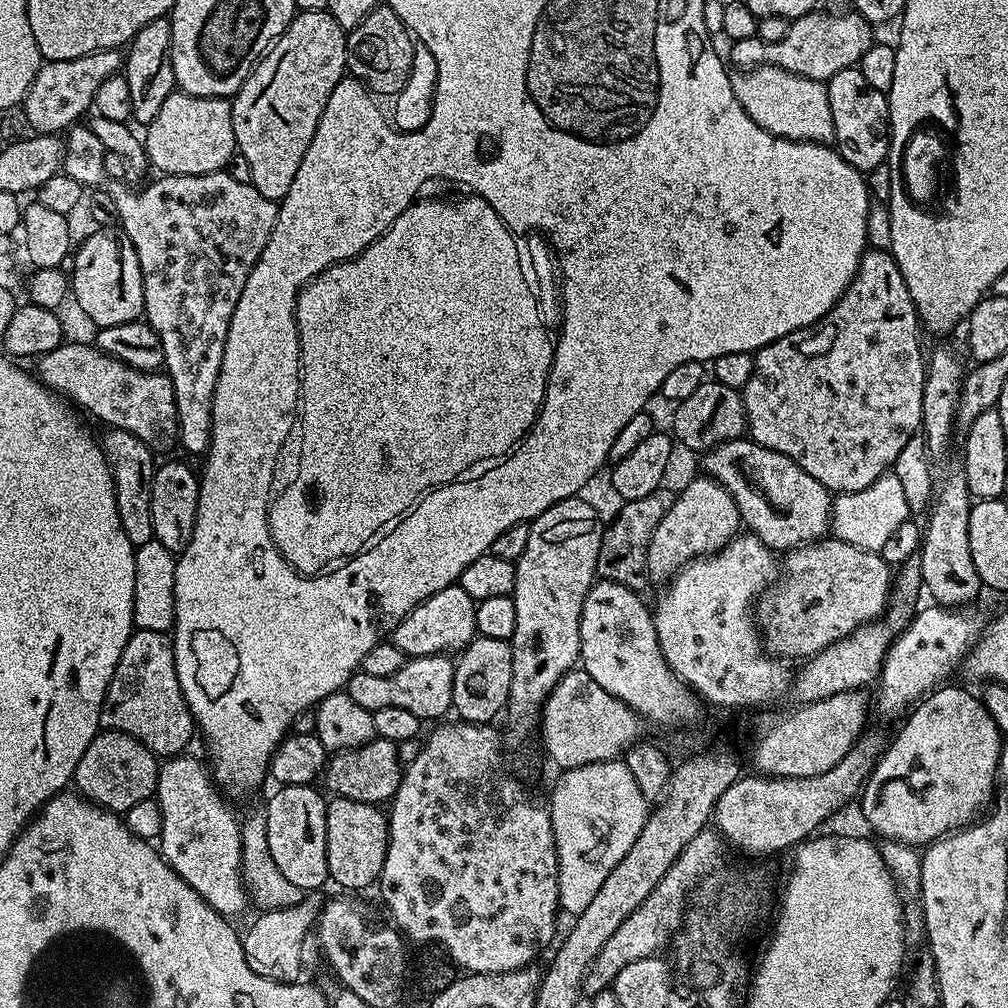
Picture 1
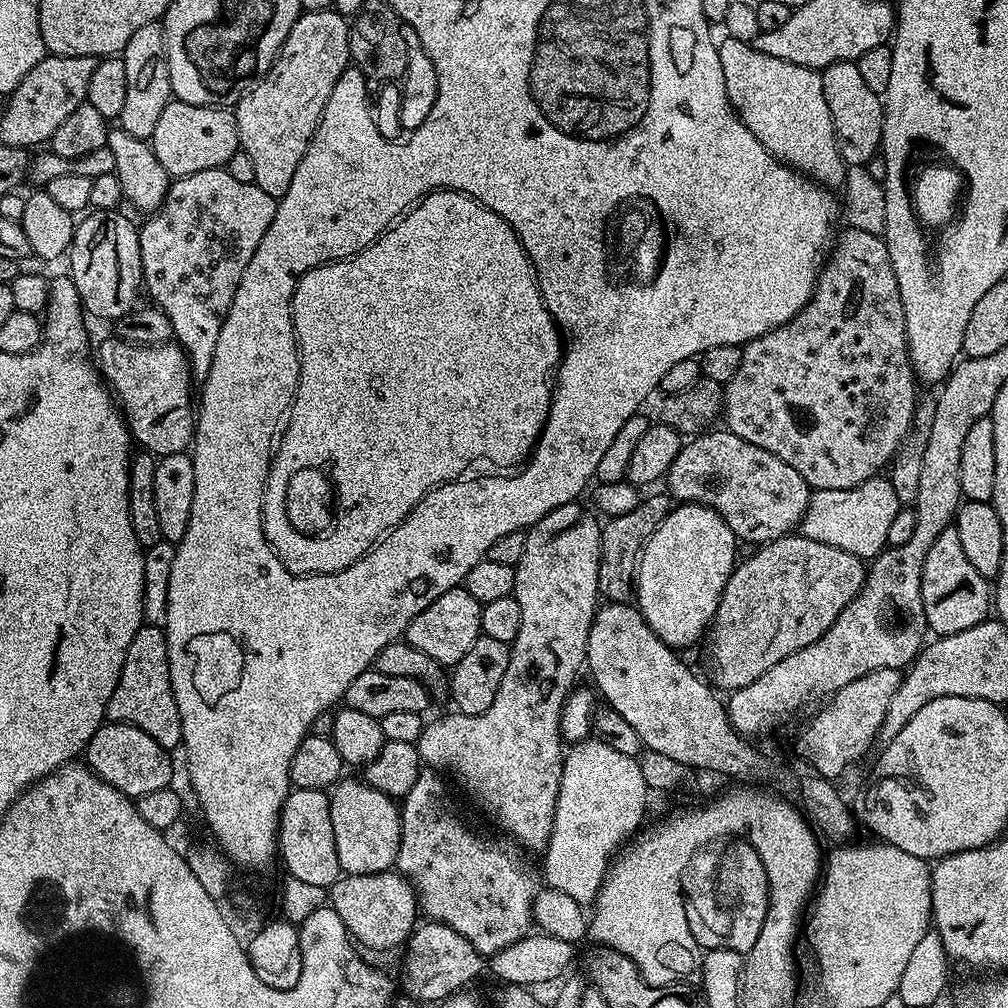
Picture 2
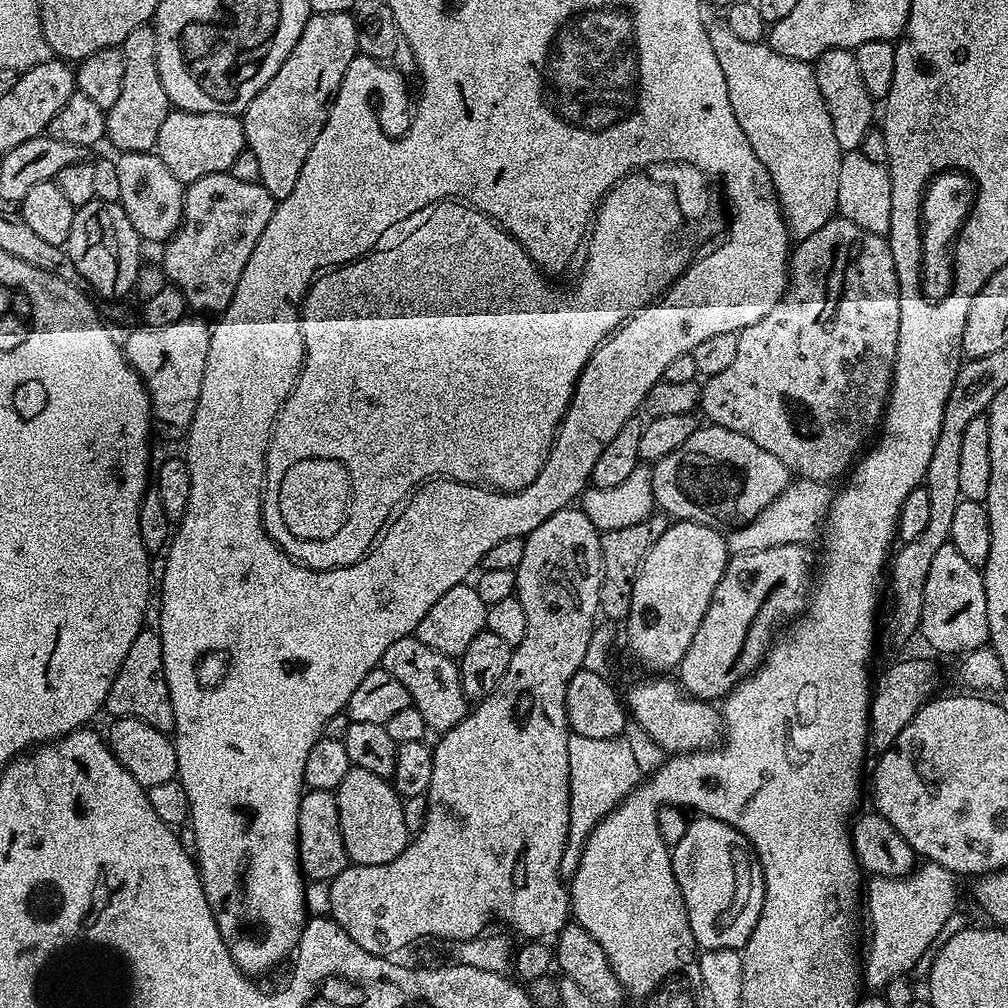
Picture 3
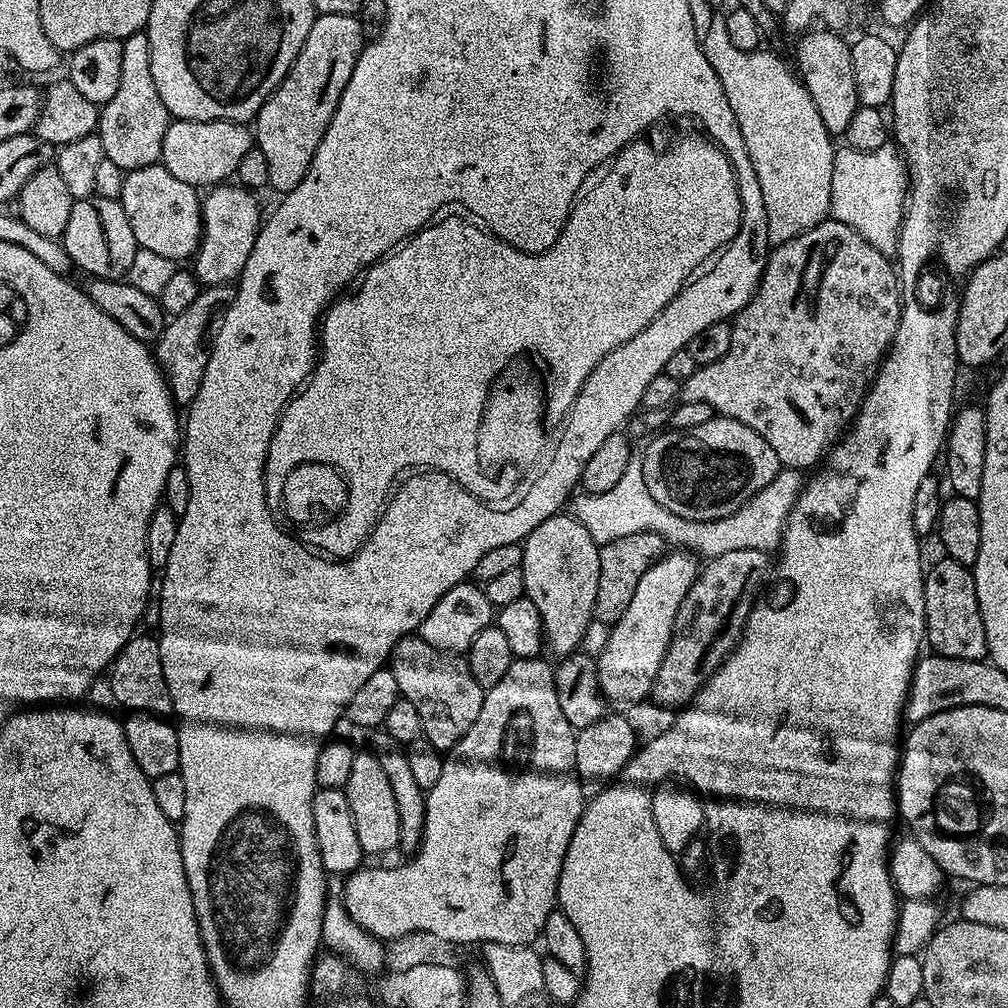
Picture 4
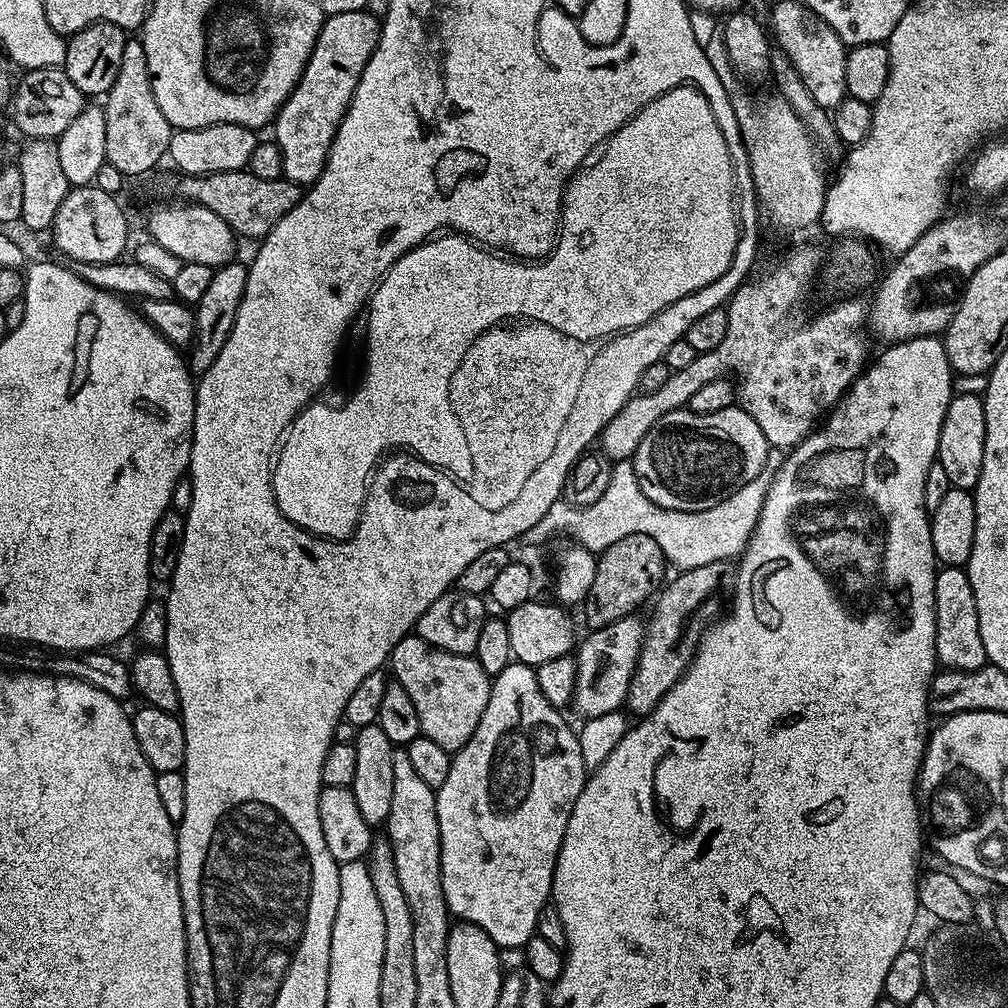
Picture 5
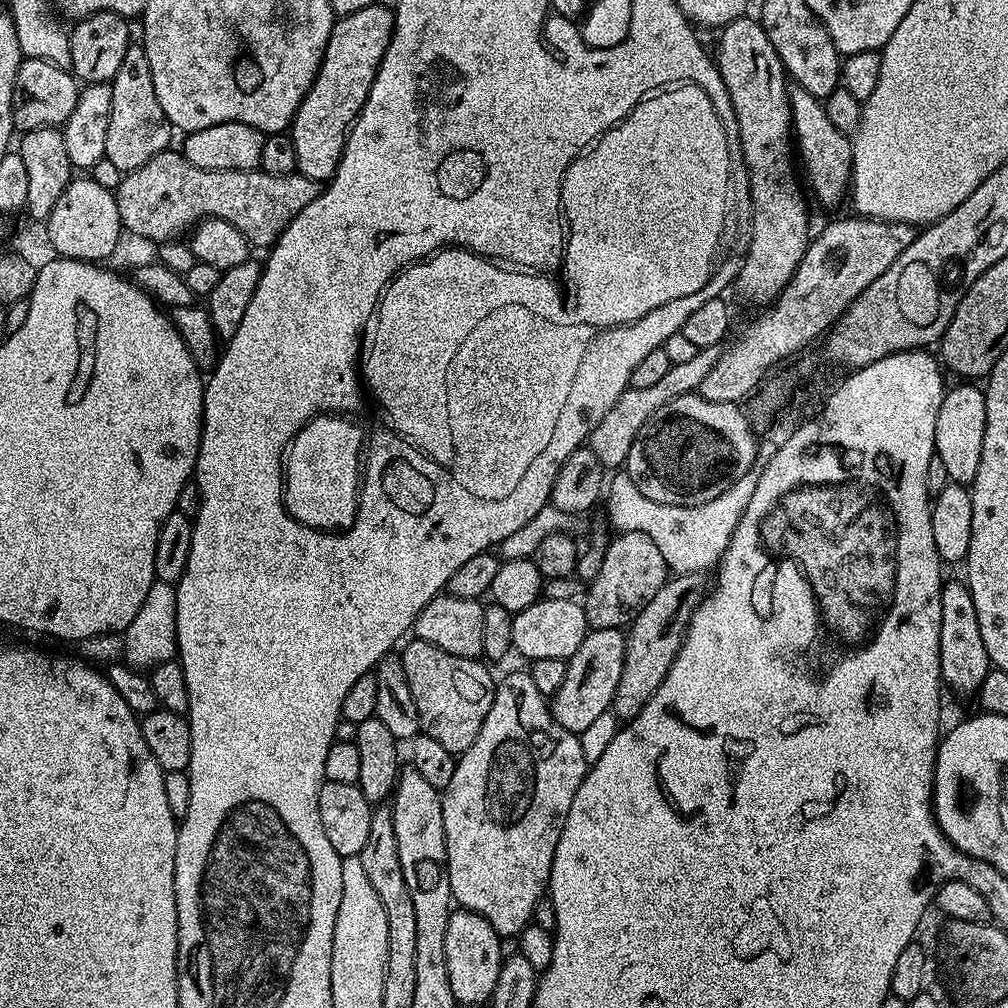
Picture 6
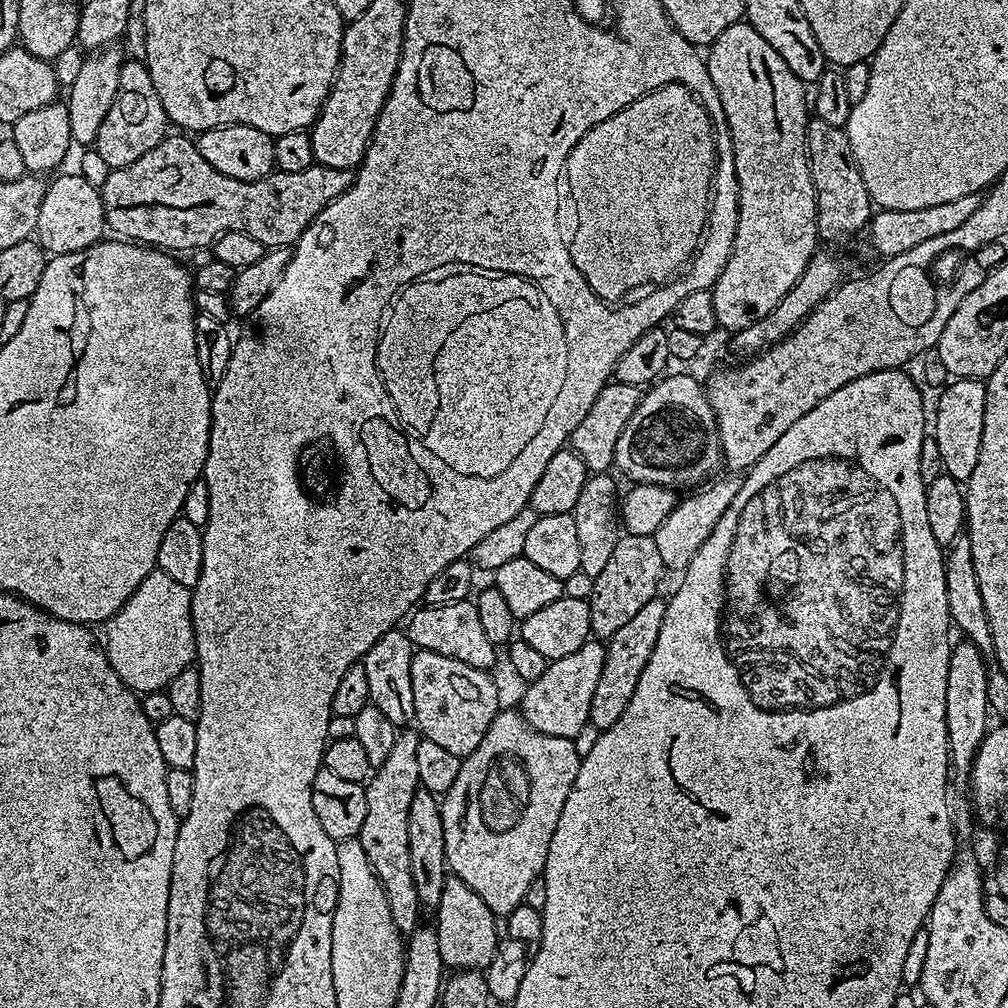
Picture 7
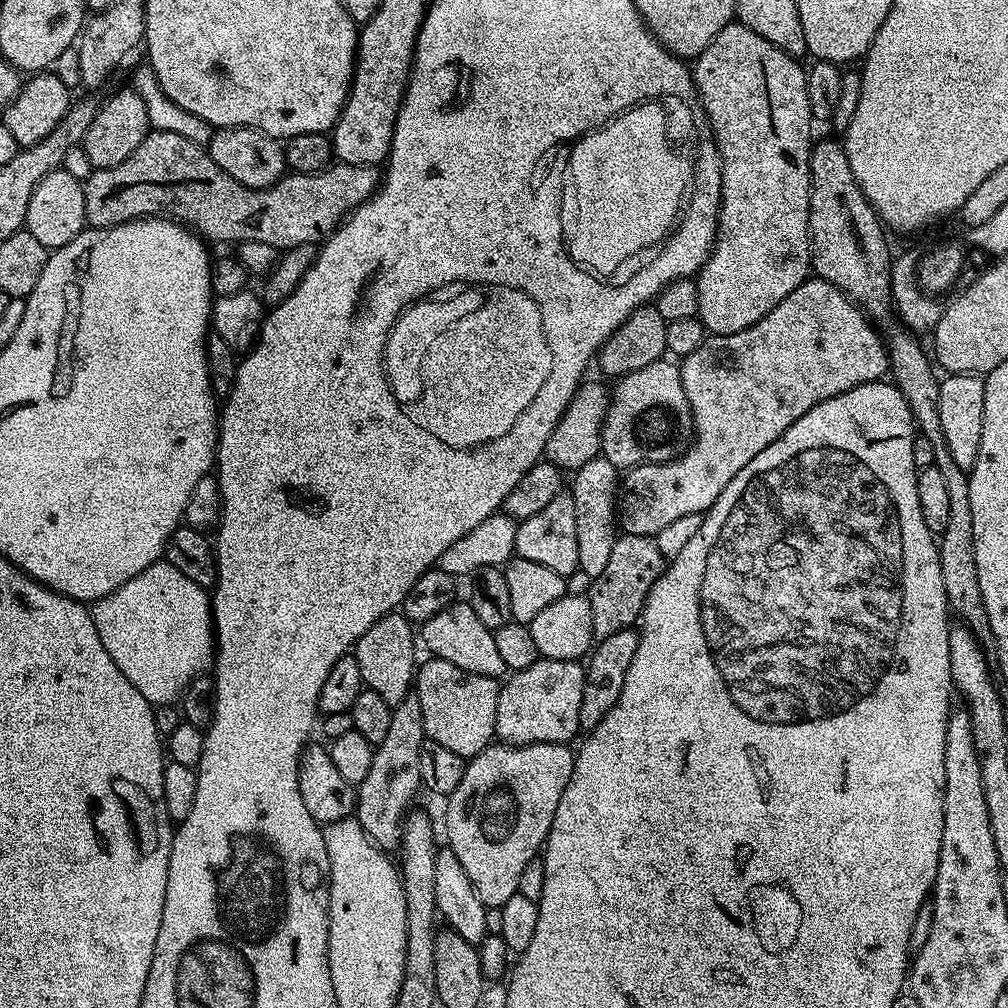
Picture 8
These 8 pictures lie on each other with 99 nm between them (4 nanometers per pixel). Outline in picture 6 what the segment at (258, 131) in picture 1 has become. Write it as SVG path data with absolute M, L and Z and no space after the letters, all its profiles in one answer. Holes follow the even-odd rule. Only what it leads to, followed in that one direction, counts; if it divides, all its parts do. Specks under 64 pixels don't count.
M379 2L366 6L366 10L341 16L333 23L330 42L326 42L318 74L302 98L290 125L296 172L299 175L317 182L331 181L344 153L348 131L352 129L352 124L370 94L378 66L390 46L395 25L393 9L384 8Z

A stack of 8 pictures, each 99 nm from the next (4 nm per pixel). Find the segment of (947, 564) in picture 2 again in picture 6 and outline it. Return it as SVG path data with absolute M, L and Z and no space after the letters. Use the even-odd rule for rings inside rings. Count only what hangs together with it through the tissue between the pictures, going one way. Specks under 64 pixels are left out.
M963 579L952 580L940 590L942 598L942 630L940 631L940 679L956 692L979 693L980 686L990 671L986 654L986 642L982 642L982 630L978 630L978 610L974 610L974 598Z

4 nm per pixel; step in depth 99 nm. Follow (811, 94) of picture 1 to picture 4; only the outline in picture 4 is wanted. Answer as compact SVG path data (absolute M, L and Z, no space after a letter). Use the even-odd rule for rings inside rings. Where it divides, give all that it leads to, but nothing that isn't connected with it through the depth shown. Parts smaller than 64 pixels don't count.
M714 15L706 38L702 41L704 53L714 66L714 74L722 82L722 90L726 94L726 102L730 102L730 110L734 110L734 118L738 121L738 130L742 130L742 142L746 142L746 154L750 154L750 166L754 166L754 174L758 174L758 187L762 190L762 206L766 206L766 234L769 245L775 246L790 242L790 238L798 238L798 234L806 234L814 226L829 219L830 178L834 178L834 158L837 145L834 138L822 126L822 117L814 106L814 98L800 81L793 65L788 64L780 56L772 52L757 50L743 52L734 46L729 32L726 30L724 16Z

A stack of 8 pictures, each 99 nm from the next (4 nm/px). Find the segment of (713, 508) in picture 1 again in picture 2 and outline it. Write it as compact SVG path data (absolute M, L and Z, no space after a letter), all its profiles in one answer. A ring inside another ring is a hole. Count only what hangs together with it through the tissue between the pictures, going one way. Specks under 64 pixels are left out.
M677 503L670 515L656 527L654 534L650 534L640 552L640 562L636 569L634 604L639 608L642 618L646 618L650 630L654 630L662 642L671 648L685 650L700 635L703 637L709 631L712 621L716 619L722 590L738 563L736 547L738 541L730 526L726 526L717 512L701 504Z

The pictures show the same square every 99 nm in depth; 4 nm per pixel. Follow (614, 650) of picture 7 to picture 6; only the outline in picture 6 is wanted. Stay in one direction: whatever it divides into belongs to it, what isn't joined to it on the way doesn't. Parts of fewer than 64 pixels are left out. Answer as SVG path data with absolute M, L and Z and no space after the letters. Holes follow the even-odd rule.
M691 572L681 576L673 575L642 606L639 614L632 619L626 628L626 650L622 662L622 678L618 678L618 690L614 690L611 711L615 712L621 721L627 722L650 702L650 698L662 686L674 658L678 654L684 634L688 631L688 622L692 619L694 610L700 605L706 595L704 589L705 573Z

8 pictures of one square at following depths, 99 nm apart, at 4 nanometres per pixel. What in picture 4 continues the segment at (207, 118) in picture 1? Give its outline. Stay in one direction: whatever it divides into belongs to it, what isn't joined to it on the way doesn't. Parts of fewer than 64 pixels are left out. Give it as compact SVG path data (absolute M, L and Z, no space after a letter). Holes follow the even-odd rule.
M173 119L166 130L166 138L162 138L159 163L170 170L174 178L186 182L191 188L204 190L235 177L238 162L242 162L246 150L253 147L253 129L239 120Z

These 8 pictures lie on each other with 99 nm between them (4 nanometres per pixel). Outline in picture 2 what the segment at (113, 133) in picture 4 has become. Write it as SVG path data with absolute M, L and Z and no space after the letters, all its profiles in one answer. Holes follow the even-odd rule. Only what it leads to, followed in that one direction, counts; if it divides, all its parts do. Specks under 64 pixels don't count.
M163 23L141 26L130 37L130 42L126 42L122 59L126 66L126 102L122 106L118 124L126 130L126 134L148 140L154 134L154 126L158 126L162 110L166 110L169 100L173 99Z

